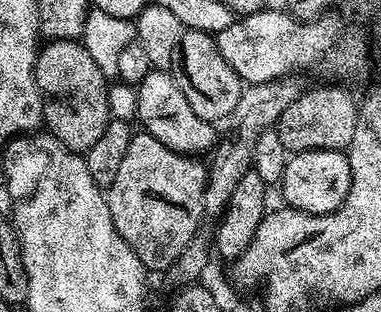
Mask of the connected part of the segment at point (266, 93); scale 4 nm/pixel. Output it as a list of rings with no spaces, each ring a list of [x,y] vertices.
[[[294,74],[271,82],[250,84],[242,91],[239,106],[235,106],[231,123],[228,125],[230,126],[229,133],[222,140],[220,137],[219,143],[211,152],[213,162],[209,162],[207,166],[209,178],[205,183],[205,197],[203,198],[206,221],[216,222],[221,219],[225,208],[231,202],[231,193],[235,191],[239,178],[243,178],[243,174],[247,174],[253,167],[255,142],[264,132],[270,131],[283,114],[283,110],[287,110],[287,106],[291,106],[291,102],[295,102],[295,98],[301,96],[303,83],[301,84],[299,76]]]

